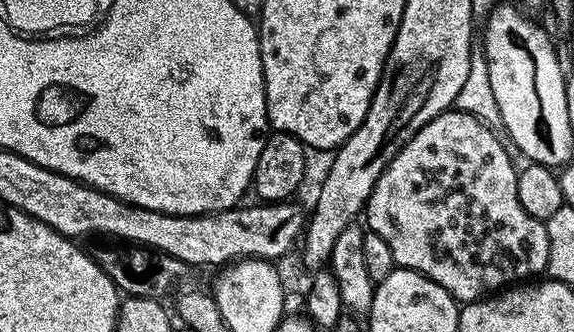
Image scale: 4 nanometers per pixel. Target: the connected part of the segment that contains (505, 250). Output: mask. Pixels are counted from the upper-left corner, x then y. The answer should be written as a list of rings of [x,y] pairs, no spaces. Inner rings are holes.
[[[456,107],[447,109],[435,119],[428,121],[402,145],[405,146],[394,157],[392,154],[388,158],[385,170],[379,175],[379,179],[369,196],[369,201],[363,210],[363,221],[368,232],[379,235],[379,239],[383,239],[383,243],[387,243],[387,247],[391,247],[394,266],[402,269],[414,269],[415,272],[430,277],[435,283],[439,283],[439,287],[446,289],[453,296],[453,300],[458,303],[479,301],[482,297],[492,295],[506,287],[528,282],[548,270],[551,246],[549,246],[549,233],[545,230],[548,229],[546,222],[535,219],[531,215],[527,215],[527,211],[523,211],[523,203],[519,203],[519,191],[517,190],[518,174],[512,166],[511,159],[503,149],[500,136],[484,121]]]

